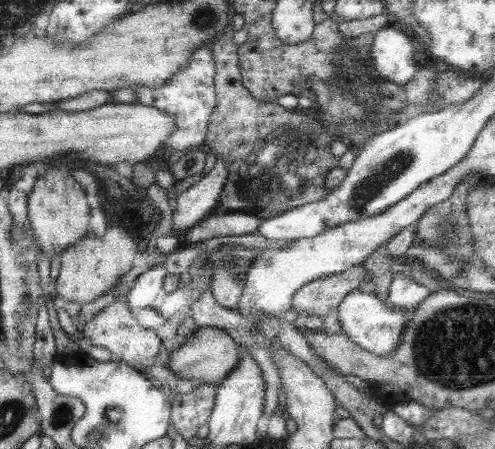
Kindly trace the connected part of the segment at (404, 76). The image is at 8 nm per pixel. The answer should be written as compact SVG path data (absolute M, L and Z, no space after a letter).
M387 26L373 32L369 57L375 74L387 81L404 85L419 68L413 61L413 53L418 48L399 28Z

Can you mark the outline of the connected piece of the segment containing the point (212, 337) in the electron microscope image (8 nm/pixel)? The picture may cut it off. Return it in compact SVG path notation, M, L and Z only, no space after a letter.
M198 327L169 356L169 369L183 379L216 385L231 373L239 358L237 343L225 332L213 327Z

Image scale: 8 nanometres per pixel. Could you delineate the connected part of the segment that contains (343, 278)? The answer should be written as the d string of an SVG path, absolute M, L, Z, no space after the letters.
M362 265L354 266L337 274L307 282L291 297L291 306L297 315L305 314L323 318L335 309L342 298L367 279L367 271Z

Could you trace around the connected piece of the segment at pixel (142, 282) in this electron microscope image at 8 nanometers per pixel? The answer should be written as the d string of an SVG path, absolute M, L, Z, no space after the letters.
M161 264L143 272L127 292L125 302L127 302L129 310L139 310L139 308L155 305L166 274L167 272Z

